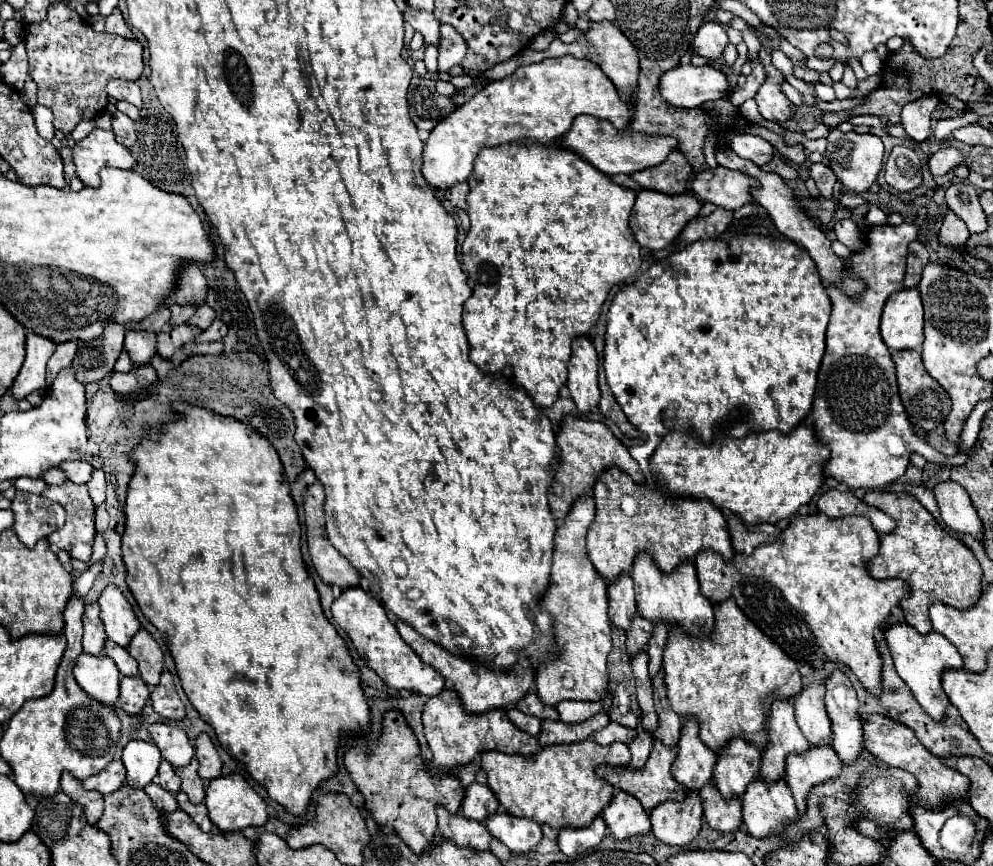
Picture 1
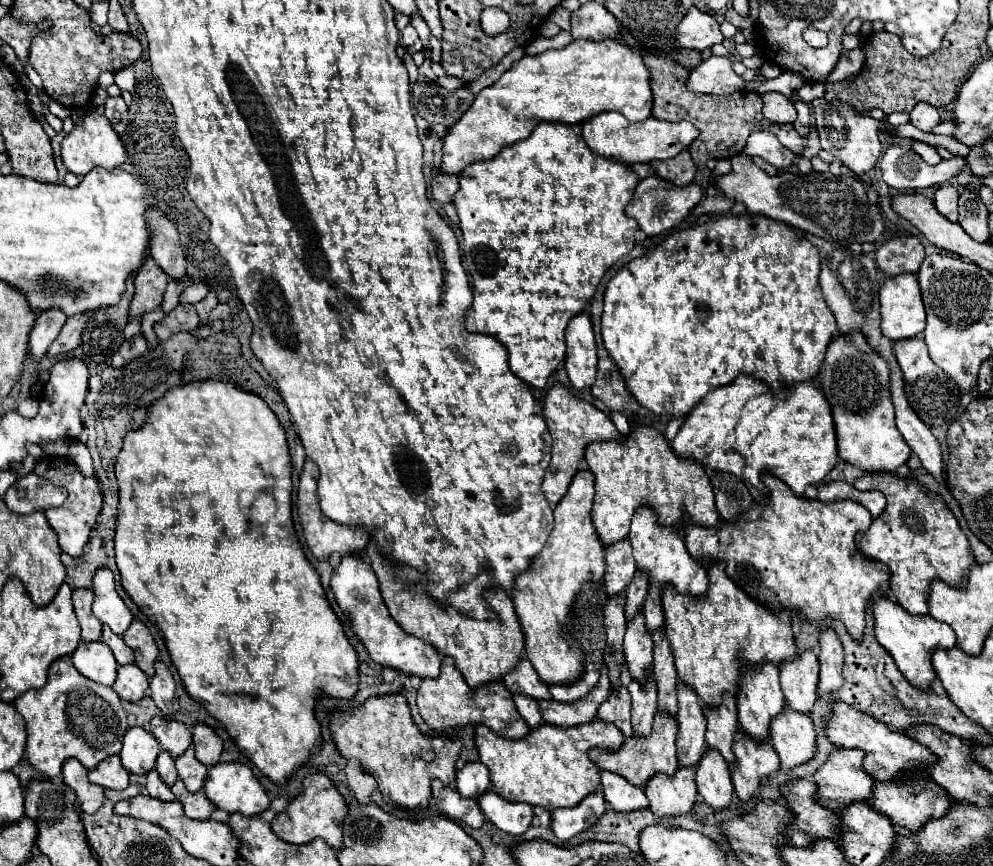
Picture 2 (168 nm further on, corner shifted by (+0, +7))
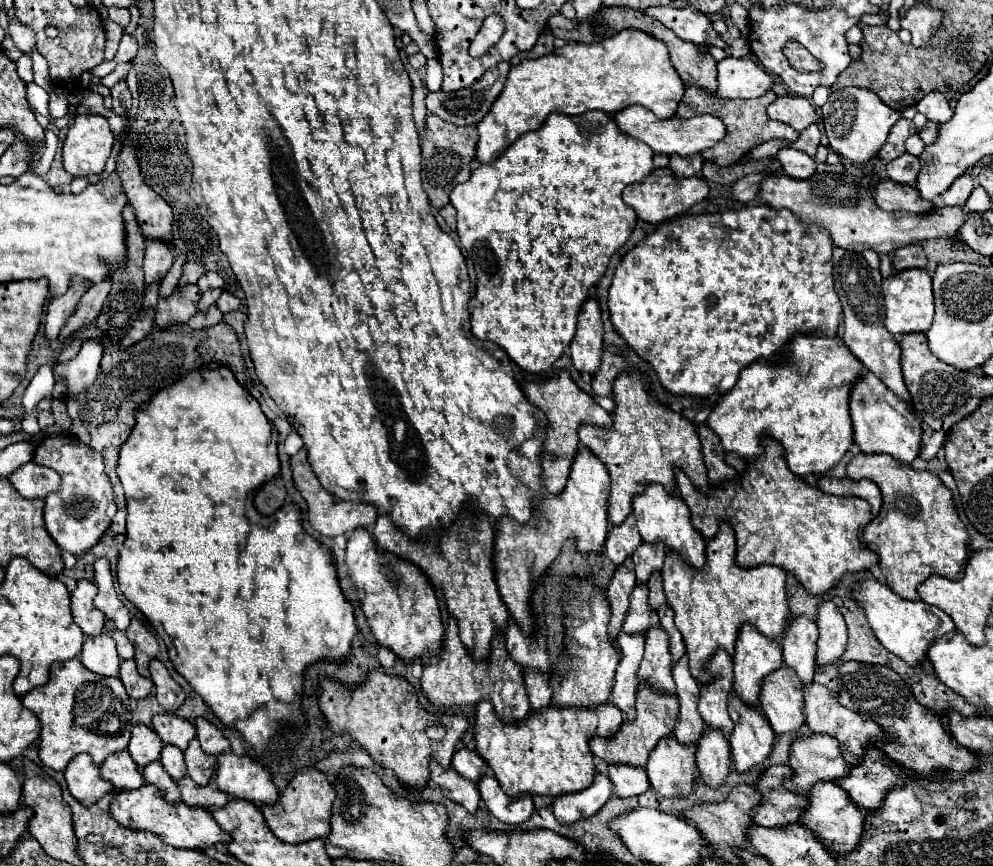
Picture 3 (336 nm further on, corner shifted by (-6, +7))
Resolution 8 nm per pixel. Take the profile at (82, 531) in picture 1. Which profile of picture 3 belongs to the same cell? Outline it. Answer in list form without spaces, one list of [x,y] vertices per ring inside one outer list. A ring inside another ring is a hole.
[[[68,434],[64,438],[44,438],[36,448],[34,462],[56,470],[62,478],[60,490],[46,498],[44,506],[46,530],[56,540],[56,544],[70,554],[82,554],[90,550],[98,542],[98,538],[106,532],[116,514],[114,492],[110,478],[104,472],[102,456],[90,446],[82,444],[72,434]]]

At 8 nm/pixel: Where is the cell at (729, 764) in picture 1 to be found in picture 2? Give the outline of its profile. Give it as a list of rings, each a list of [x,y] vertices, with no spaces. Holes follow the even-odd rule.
[[[724,696],[722,704],[718,708],[706,708],[704,716],[708,722],[706,730],[706,744],[708,748],[718,750],[724,760],[734,766],[734,754],[732,754],[732,742],[734,734],[738,730],[738,712],[736,712],[736,698]]]

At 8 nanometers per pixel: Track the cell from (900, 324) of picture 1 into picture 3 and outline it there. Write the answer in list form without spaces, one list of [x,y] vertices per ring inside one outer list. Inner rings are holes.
[[[904,270],[888,276],[882,282],[884,306],[886,306],[886,330],[892,336],[912,334],[912,332],[928,332],[934,318],[934,300],[932,300],[932,280],[926,270]]]

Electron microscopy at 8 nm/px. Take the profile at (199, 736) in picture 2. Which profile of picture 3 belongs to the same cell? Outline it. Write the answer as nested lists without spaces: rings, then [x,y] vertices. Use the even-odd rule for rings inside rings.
[[[196,718],[196,732],[198,732],[198,740],[200,740],[200,746],[206,754],[212,754],[212,756],[220,756],[224,752],[230,752],[230,742],[222,736],[222,732],[210,724],[208,720],[204,718]]]

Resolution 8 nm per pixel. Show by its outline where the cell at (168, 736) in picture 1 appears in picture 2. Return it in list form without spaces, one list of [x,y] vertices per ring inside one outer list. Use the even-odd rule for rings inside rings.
[[[154,716],[150,720],[150,726],[152,726],[152,734],[160,742],[162,750],[170,752],[172,756],[180,756],[192,744],[192,732],[188,730],[188,726],[184,726],[178,720]]]

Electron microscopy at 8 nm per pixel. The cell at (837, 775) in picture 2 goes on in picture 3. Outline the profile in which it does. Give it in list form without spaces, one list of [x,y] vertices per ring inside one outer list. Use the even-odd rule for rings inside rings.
[[[820,734],[794,740],[792,754],[790,754],[790,766],[794,770],[794,776],[792,780],[788,780],[788,788],[802,796],[810,796],[812,786],[818,782],[838,782],[846,778],[850,772],[850,764],[842,756],[840,742],[834,740],[832,736],[820,736]]]

